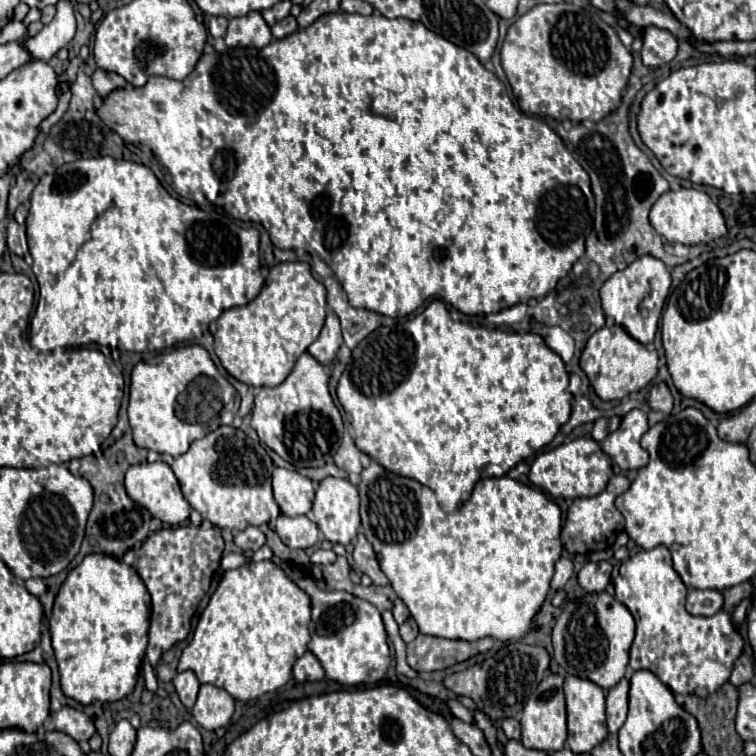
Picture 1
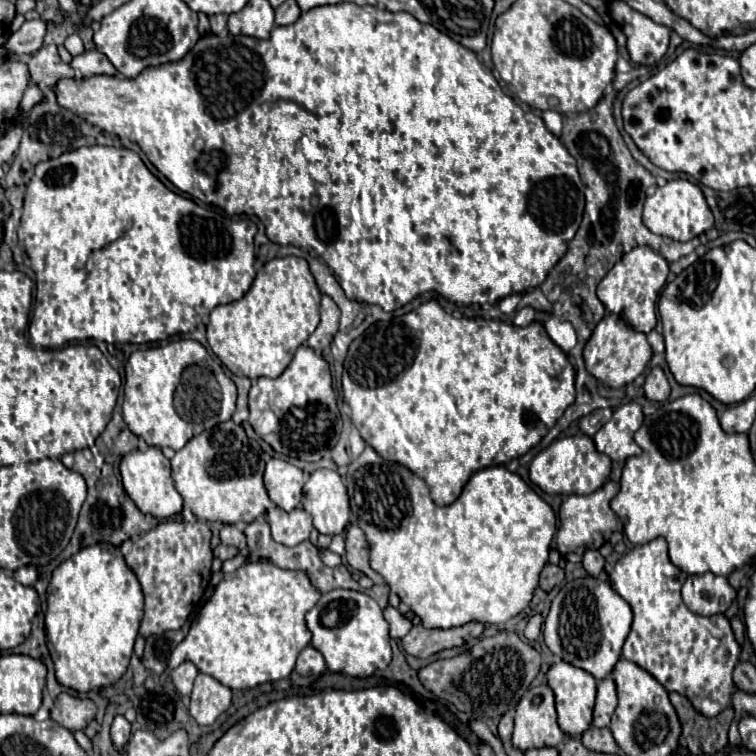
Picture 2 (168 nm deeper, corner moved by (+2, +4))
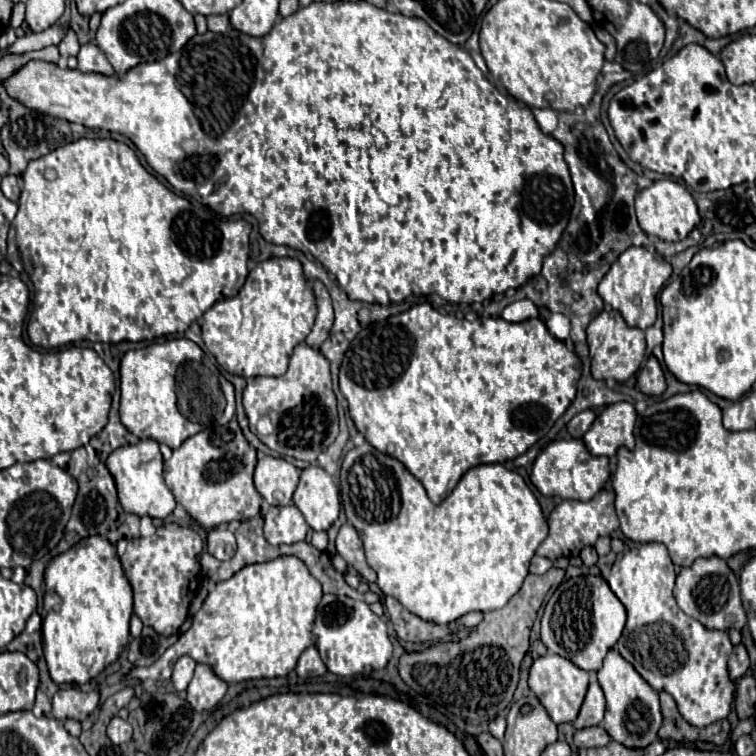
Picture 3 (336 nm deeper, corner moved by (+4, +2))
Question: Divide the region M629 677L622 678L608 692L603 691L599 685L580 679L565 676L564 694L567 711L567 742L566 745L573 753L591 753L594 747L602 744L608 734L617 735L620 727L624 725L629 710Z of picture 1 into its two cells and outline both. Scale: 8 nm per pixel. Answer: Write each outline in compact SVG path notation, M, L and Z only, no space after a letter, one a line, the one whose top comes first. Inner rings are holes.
M565 676L564 694L567 711L567 742L573 753L591 753L608 738L605 691L588 679Z
M629 677L622 678L608 692L605 692L606 718L609 734L617 735L620 727L624 725L629 710Z

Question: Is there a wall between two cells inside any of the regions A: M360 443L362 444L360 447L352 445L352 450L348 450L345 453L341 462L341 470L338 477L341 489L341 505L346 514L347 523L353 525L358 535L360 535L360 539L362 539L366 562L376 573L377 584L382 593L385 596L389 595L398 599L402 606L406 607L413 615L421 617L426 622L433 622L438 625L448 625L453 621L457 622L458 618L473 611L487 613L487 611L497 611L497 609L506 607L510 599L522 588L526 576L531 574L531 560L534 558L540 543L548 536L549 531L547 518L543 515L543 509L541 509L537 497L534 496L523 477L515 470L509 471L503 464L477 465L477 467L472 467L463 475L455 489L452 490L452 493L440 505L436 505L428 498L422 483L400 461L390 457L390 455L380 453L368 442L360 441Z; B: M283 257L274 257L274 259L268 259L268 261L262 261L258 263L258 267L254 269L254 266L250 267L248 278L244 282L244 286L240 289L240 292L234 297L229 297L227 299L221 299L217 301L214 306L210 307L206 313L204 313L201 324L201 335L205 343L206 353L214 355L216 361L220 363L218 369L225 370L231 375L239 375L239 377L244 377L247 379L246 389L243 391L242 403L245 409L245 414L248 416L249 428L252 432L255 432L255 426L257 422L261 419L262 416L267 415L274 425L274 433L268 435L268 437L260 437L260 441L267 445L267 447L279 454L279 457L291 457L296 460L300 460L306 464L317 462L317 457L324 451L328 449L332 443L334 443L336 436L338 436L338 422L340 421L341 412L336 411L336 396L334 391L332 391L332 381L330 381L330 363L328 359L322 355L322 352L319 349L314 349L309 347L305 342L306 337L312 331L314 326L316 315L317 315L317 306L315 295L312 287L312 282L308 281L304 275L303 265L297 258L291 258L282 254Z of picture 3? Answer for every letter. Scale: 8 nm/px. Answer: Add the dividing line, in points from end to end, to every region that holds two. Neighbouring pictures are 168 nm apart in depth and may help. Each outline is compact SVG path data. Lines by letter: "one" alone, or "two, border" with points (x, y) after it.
A: one
B: two, border (304, 342), (300, 342), (292, 350), (287, 368), (282, 374), (259, 375), (247, 380)

